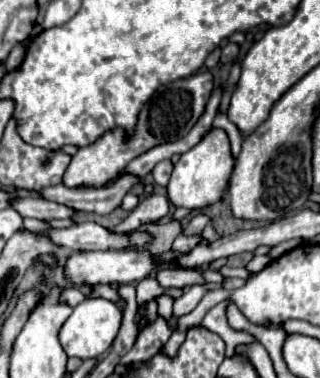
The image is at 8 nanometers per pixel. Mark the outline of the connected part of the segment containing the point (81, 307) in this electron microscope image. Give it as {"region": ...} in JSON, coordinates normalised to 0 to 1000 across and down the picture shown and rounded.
{"region":[[[266,791],[259,802],[247,802],[222,839],[197,854],[191,876],[184,876],[184,902],[197,929],[209,934],[209,944],[247,944],[247,950],[291,950],[322,939],[353,897],[366,892],[366,876],[378,865],[378,823],[359,802],[334,796],[334,791]]]}

